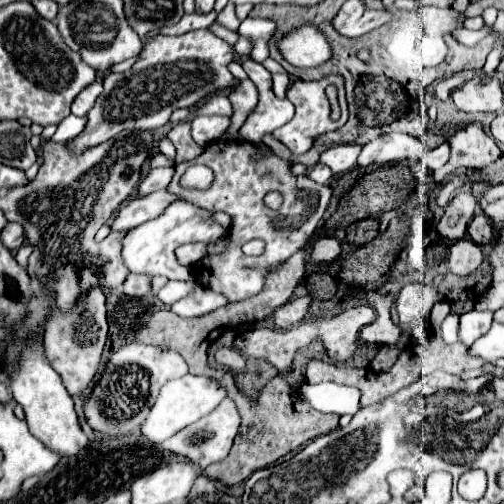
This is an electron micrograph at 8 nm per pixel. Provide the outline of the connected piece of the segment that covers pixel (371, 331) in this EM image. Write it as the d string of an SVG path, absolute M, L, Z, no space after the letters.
M368 293L366 299L376 307L376 323L372 327L362 329L364 343L396 343L402 335L402 329L392 323L390 307L394 305L394 297L382 293Z

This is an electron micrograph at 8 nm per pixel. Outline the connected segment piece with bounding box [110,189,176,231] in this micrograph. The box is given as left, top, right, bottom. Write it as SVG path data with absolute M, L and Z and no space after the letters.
M166 189L162 191L156 191L154 195L146 195L142 199L134 199L134 201L128 201L126 205L122 205L112 223L110 223L110 229L112 231L128 231L148 219L154 219L158 217L174 199L174 195L170 195Z

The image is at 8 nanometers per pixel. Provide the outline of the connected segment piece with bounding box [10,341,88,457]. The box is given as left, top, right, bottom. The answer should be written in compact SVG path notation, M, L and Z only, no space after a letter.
M32 341L32 345L24 349L20 369L10 379L10 389L12 389L14 401L24 407L26 421L32 435L40 439L50 451L58 453L60 457L76 457L88 445L88 437L78 425L74 401L68 395L68 391L62 387L62 379L50 367L44 355L44 347L38 341Z

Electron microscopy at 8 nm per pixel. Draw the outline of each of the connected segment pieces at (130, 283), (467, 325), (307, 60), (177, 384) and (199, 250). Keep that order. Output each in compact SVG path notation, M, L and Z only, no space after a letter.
M128 275L124 281L122 293L128 297L144 297L150 293L150 277L148 275Z
M468 311L460 315L460 327L458 327L458 339L464 345L472 345L478 337L486 335L486 331L492 325L492 311Z
M314 25L300 27L290 33L284 41L280 41L280 51L296 67L316 67L332 57L326 37Z
M190 373L180 377L180 379L174 379L160 389L160 395L156 397L156 403L152 405L150 415L146 417L146 421L142 425L142 435L150 443L158 445L158 443L170 439L182 427L188 427L190 423L196 423L202 415L206 415L208 411L218 407L218 403L222 399L226 399L226 391L222 389L222 385L218 381L212 381L208 377L200 377L200 375L190 375Z
M188 243L178 247L176 251L176 257L182 265L194 265L204 255L206 255L206 243Z

